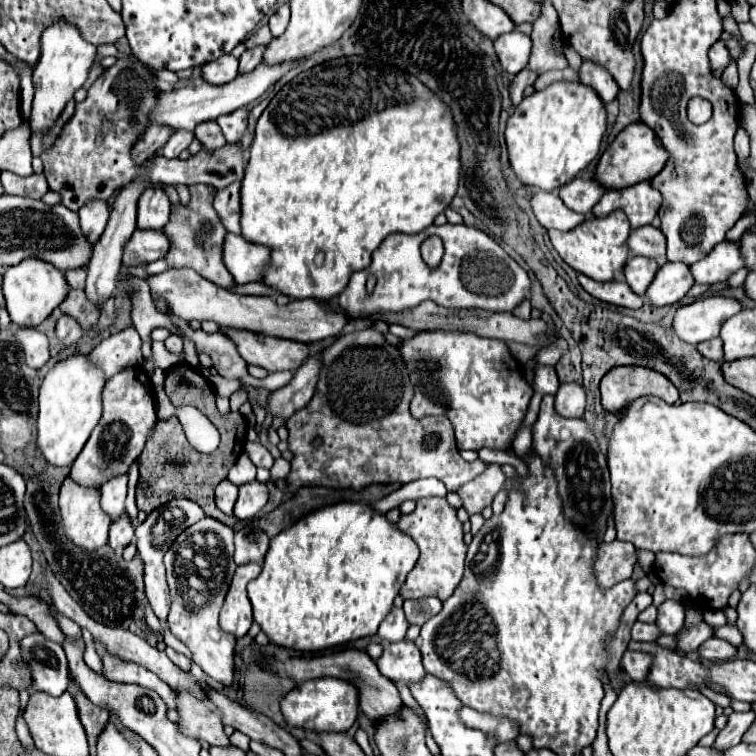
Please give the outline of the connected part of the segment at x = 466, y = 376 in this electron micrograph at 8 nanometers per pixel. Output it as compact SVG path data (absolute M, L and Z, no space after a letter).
M423 331L403 343L401 355L407 363L409 379L415 385L415 397L411 401L413 417L421 419L425 415L447 415L455 427L459 449L505 449L509 445L525 417L533 389L523 377L521 363L511 357L503 341L481 339L473 333L465 335L457 331Z

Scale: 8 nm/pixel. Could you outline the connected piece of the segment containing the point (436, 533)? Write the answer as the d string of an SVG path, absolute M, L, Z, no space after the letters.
M419 499L417 507L409 515L401 515L397 527L409 535L421 549L421 557L407 575L407 581L403 583L399 595L403 599L421 599L421 597L437 597L445 601L453 591L457 589L457 583L463 577L463 567L465 567L465 553L467 545L463 543L463 529L461 521L455 515L455 509L445 501L445 499Z

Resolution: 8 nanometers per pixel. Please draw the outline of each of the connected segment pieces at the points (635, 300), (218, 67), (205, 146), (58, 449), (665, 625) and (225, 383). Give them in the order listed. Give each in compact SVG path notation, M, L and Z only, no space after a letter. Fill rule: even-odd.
M577 273L577 279L579 279L581 287L589 295L597 297L599 301L605 301L605 303L611 303L611 305L619 305L619 307L629 307L629 309L639 309L643 305L643 297L635 295L625 281L599 283L599 281L589 279L583 273Z
M223 55L221 59L203 65L201 77L211 85L225 85L235 79L237 65L239 65L239 61L233 55Z
M215 121L201 123L195 127L195 139L201 143L201 151L213 153L215 149L221 149L225 145L225 137L221 135L221 129Z
M85 355L69 357L57 363L43 379L39 393L37 449L49 465L69 467L81 453L91 431L101 417L101 391L105 387L103 371L93 367Z
M665 601L659 607L655 625L663 635L675 635L683 627L683 623L685 623L685 611L679 601Z
M200 366L200 368L202 368L200 370L201 375L207 381L212 382L217 397L229 398L235 391L242 387L242 383L239 380L229 380L219 375L212 376L208 368L203 366Z

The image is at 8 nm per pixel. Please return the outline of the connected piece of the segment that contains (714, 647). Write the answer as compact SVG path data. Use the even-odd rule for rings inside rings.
M711 637L707 639L699 649L697 649L699 657L705 659L705 661L727 661L727 659L733 659L737 649L723 641L723 639L717 639L717 637Z

